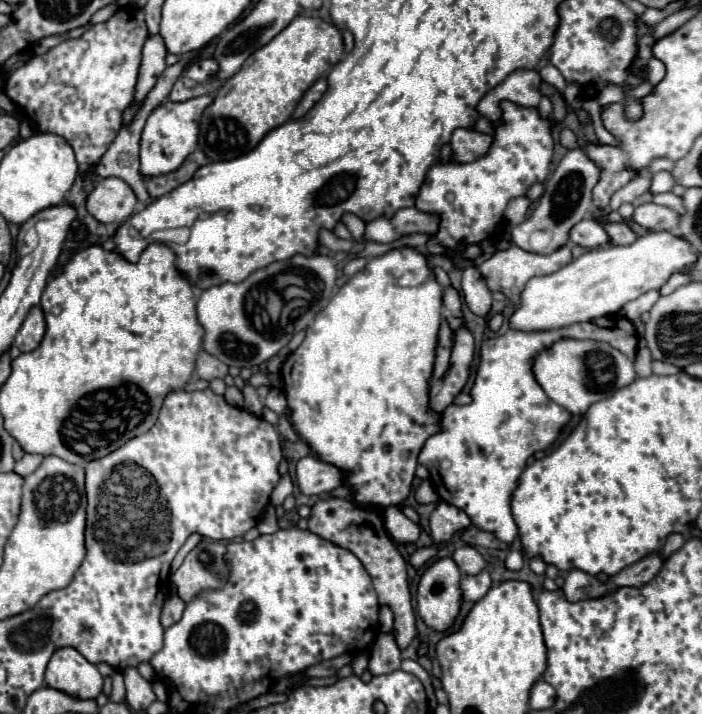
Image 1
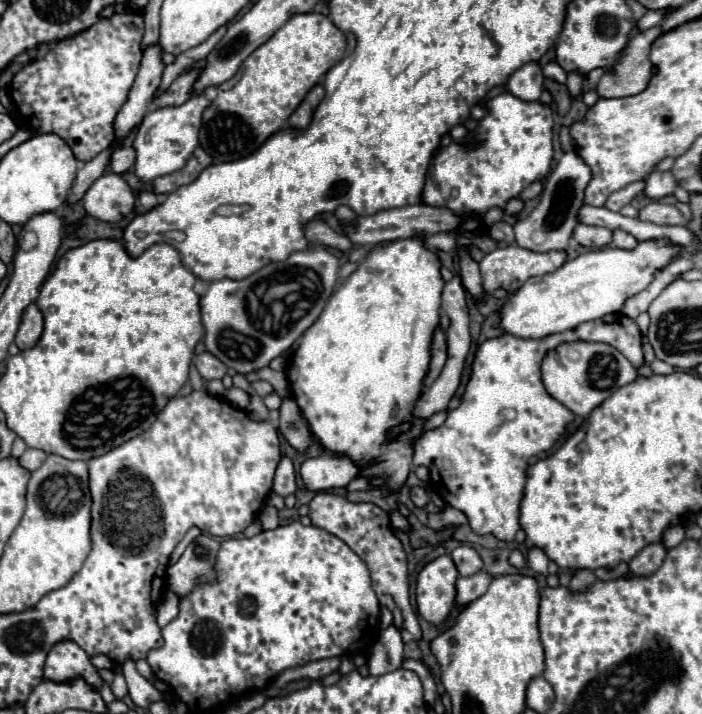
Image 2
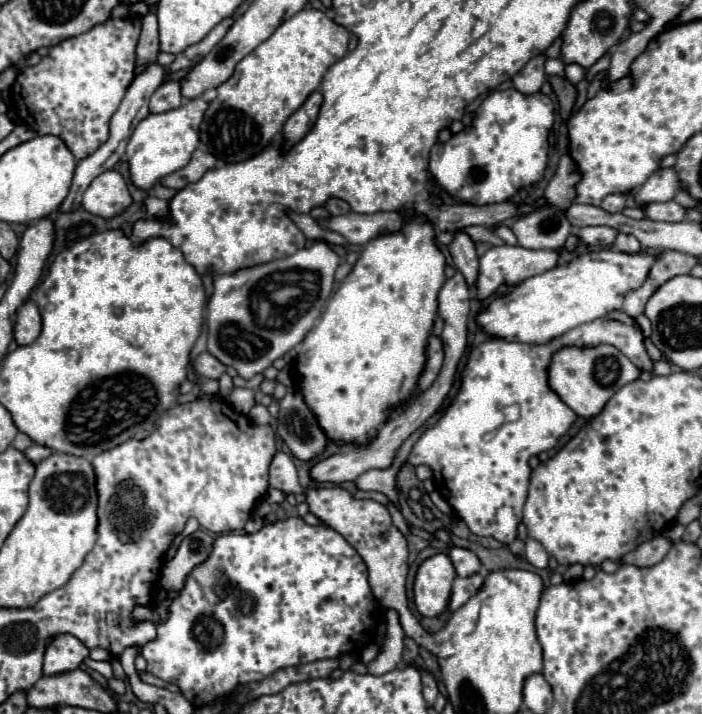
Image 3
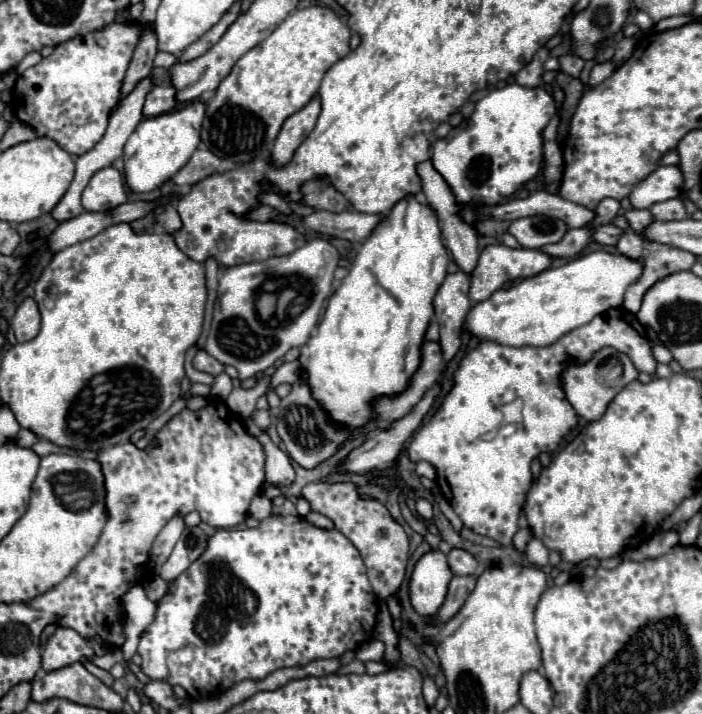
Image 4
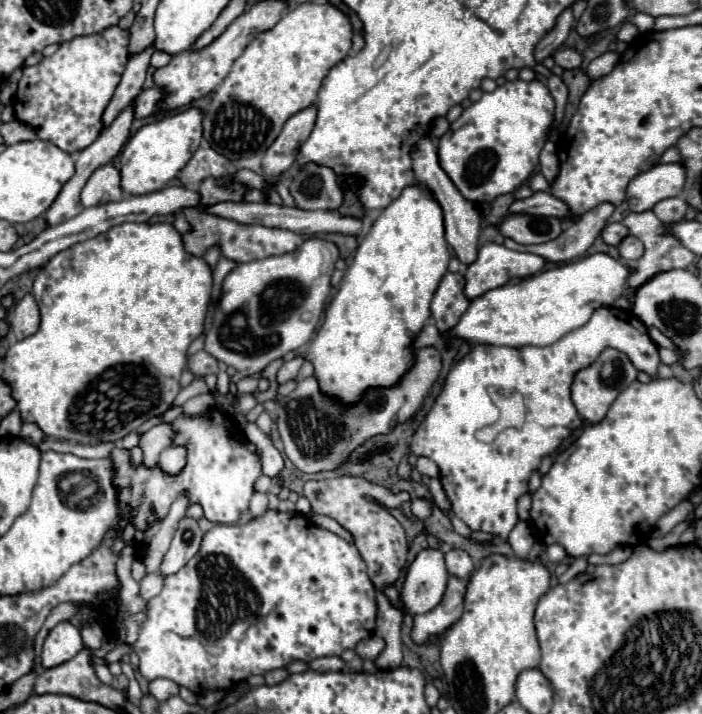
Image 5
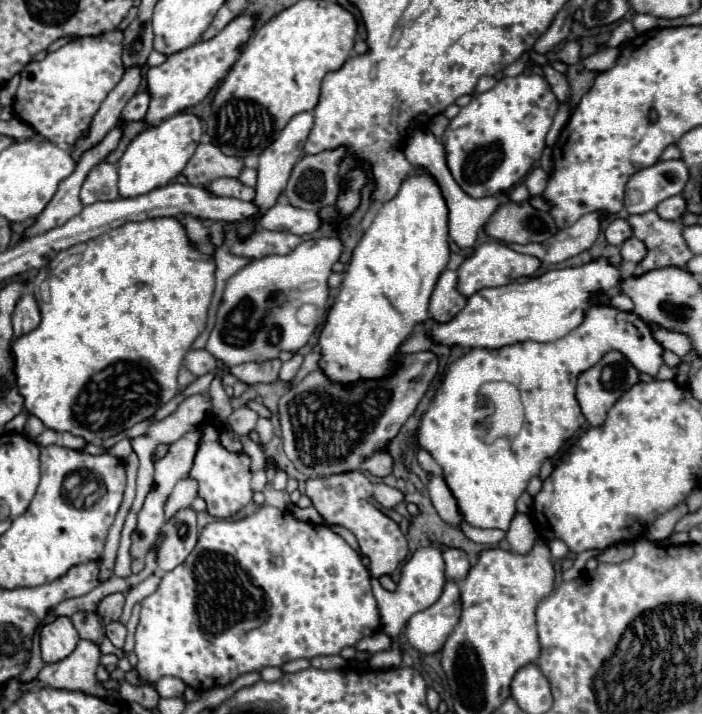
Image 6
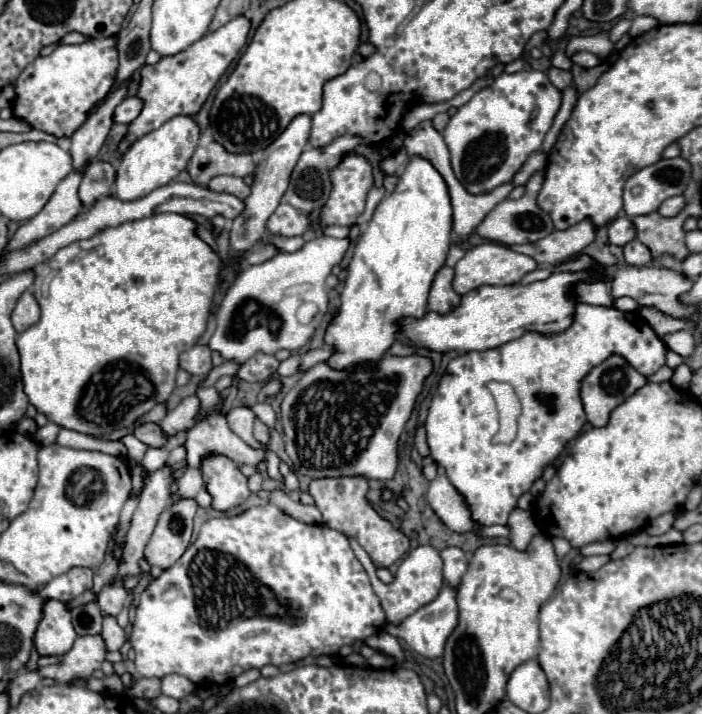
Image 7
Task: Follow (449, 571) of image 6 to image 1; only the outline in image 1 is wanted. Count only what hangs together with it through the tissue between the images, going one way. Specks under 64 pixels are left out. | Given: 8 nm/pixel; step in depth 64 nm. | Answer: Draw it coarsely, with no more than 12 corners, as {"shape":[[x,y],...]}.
{"shape":[[472,546],[454,552],[454,562],[464,576],[486,568],[484,558]]}

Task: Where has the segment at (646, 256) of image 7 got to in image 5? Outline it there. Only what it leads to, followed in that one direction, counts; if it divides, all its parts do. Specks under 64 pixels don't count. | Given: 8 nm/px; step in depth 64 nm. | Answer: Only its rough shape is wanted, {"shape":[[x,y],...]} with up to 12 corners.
{"shape":[[636,236],[620,242],[618,250],[624,260],[638,260],[644,252]]}

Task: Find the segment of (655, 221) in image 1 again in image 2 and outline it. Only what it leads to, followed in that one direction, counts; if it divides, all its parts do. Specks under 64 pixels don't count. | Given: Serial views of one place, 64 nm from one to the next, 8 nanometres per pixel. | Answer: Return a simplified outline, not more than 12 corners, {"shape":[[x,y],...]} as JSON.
{"shape":[[650,202],[638,218],[658,226],[684,224],[674,206]]}

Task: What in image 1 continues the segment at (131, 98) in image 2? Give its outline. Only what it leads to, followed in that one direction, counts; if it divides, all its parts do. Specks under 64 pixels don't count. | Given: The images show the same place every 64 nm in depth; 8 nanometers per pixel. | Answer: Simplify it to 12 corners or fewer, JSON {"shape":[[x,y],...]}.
{"shape":[[148,36],[136,84],[136,102],[124,112],[128,124],[166,68],[166,44]]}

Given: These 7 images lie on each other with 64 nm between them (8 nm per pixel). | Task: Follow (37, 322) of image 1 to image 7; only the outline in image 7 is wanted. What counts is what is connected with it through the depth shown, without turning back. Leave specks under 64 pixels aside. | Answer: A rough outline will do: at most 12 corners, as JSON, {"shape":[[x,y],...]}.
{"shape":[[24,292],[12,312],[16,332],[40,320],[32,292]]}

